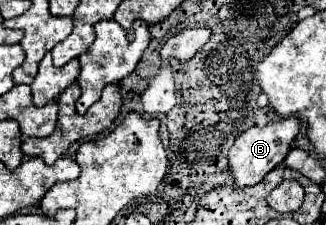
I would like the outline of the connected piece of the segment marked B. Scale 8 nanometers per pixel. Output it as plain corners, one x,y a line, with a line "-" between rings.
295,117
289,119
281,119
275,123
267,123
265,127
251,127
245,133
241,133
233,147
229,149
229,171
235,179
235,187
251,187
257,185
269,171
273,171
277,165
283,163
287,151
291,149
291,141
295,139
295,135
299,133
299,121

